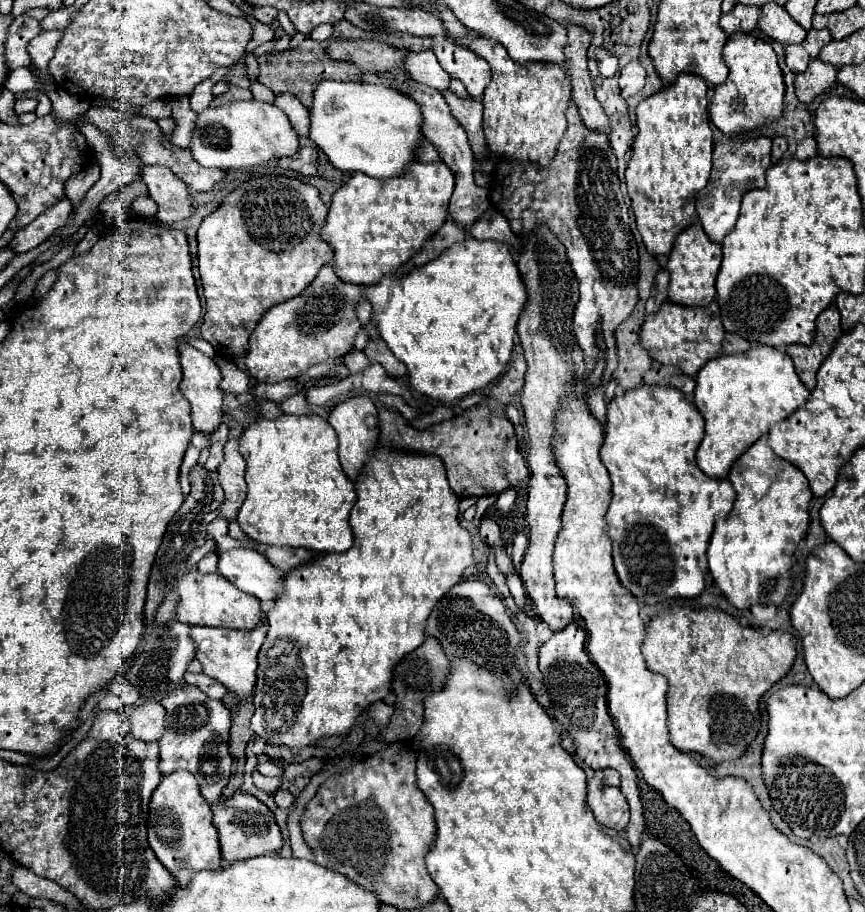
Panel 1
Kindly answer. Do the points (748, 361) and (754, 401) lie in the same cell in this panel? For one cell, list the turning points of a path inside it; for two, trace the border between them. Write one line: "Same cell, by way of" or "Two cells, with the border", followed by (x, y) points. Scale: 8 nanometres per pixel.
Same cell, by way of (754, 381)

